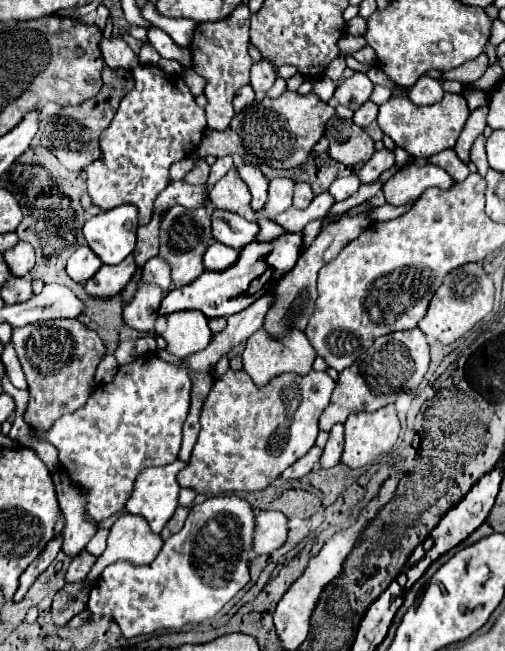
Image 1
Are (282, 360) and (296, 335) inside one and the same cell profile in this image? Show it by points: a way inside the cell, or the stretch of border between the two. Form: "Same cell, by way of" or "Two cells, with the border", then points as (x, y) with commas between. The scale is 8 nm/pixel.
Same cell, by way of (295, 361)

